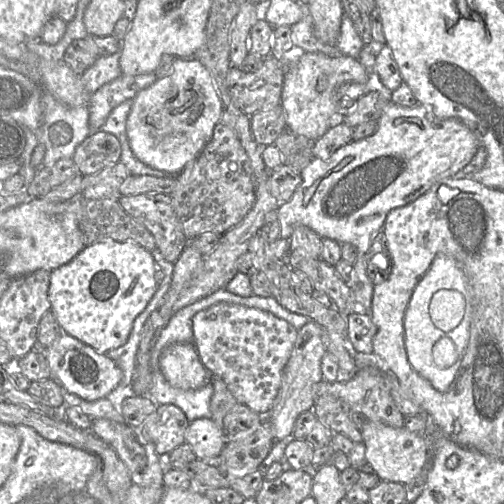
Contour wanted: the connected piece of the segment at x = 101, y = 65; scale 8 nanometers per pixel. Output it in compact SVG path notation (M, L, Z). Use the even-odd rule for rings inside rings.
M121 49L112 55L102 55L81 75L83 87L89 94L92 95L103 85L122 74L119 63L120 57Z

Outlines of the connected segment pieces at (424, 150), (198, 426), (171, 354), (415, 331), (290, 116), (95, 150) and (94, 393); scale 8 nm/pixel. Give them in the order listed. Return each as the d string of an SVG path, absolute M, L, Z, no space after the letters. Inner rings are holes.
M389 101L373 135L351 141L336 150L328 159L313 157L310 164L300 172L300 185L292 197L280 203L277 208L280 237L289 240L294 227L301 224L312 229L321 238L330 238L341 244L353 244L357 249L357 258L353 264L350 289L355 305L370 312L374 285L366 273L365 254L375 235L383 230L388 213L394 208L415 201L441 180L451 178L462 171L479 147L475 135L460 120L438 118L422 104L407 108Z
M200 418L189 423L186 442L198 460L216 462L226 445L227 438L224 430L211 418Z
M193 342L166 347L160 355L159 365L163 376L174 388L197 390L212 383L212 374L201 362Z
M438 253L433 259L427 272L418 281L406 308L404 315L404 343L410 365L419 375L427 379L439 392L447 392L456 378L467 350L472 318L473 292L467 277L454 258L444 253ZM440 290L455 290L462 294L465 300L463 319L456 328L449 332L444 332L436 328L430 318L429 305L431 298ZM443 337L450 338L454 342L457 351L456 362L445 369L438 368L432 357L432 348L434 344Z
M301 52L297 62L284 74L280 106L284 111L286 129L317 141L337 119L338 89L345 82L361 83L364 66L350 56L331 57L319 52Z
M99 130L92 132L76 148L73 160L80 174L91 175L120 162L121 154L119 139L109 132Z
M63 333L48 349L42 351L47 359L52 377L68 392L87 401L107 397L120 383L122 370L106 354L97 353L92 347Z

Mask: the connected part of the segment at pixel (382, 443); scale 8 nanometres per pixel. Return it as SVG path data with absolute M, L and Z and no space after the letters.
M367 420L361 435L367 461L382 481L406 485L419 476L428 465L428 442L423 434L410 432L405 427L393 428Z

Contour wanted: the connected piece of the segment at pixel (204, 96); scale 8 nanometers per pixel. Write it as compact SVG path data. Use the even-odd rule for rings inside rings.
M177 57L170 74L134 98L126 125L130 146L148 166L179 174L211 140L222 112L223 103L208 69L195 57Z

